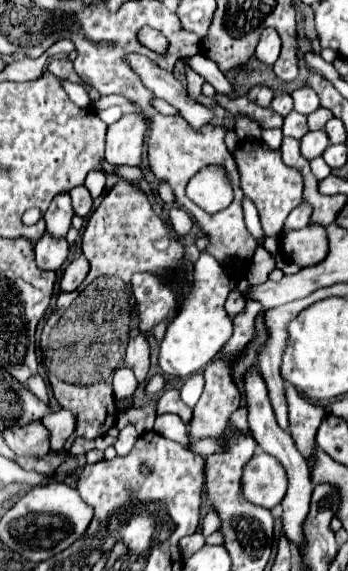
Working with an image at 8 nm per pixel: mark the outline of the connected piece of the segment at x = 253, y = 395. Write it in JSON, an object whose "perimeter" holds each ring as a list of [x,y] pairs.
{"perimeter":[[[252,368],[248,374],[246,374],[246,406],[248,406],[248,426],[250,426],[250,432],[254,436],[254,440],[258,442],[258,446],[274,456],[286,470],[288,474],[288,492],[282,500],[282,528],[284,528],[284,534],[286,538],[294,544],[294,546],[304,546],[304,532],[302,532],[302,526],[304,526],[304,520],[308,516],[308,504],[310,504],[310,496],[312,496],[312,490],[314,490],[314,484],[310,480],[310,468],[304,460],[304,456],[296,450],[294,446],[294,440],[290,438],[288,432],[284,432],[276,418],[274,418],[274,410],[272,410],[272,404],[270,404],[270,398],[268,398],[268,390],[266,390],[266,382],[262,380],[262,376],[258,374],[256,368]]]}

